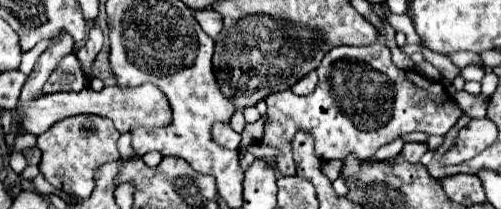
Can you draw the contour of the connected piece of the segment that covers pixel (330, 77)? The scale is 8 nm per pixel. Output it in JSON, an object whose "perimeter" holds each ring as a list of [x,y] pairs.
{"perimeter":[[[367,45],[367,47],[333,47],[317,67],[319,73],[319,87],[315,93],[307,97],[297,97],[291,91],[281,91],[269,95],[267,101],[267,121],[265,121],[265,135],[263,145],[277,145],[281,147],[283,155],[275,159],[277,169],[283,175],[295,173],[295,161],[291,157],[291,139],[293,133],[305,129],[315,139],[315,151],[321,161],[327,159],[347,159],[347,155],[357,155],[359,159],[369,159],[373,153],[383,147],[385,143],[401,137],[403,133],[421,131],[427,135],[445,135],[455,121],[463,115],[457,101],[445,91],[441,83],[429,81],[415,71],[405,71],[393,65],[391,51],[385,45]]]}

